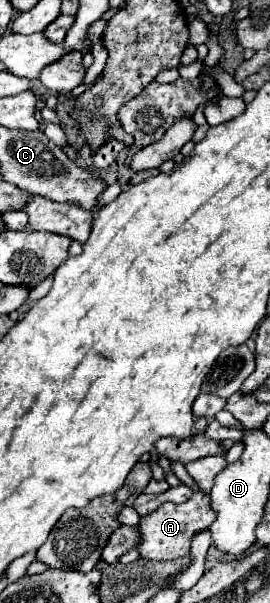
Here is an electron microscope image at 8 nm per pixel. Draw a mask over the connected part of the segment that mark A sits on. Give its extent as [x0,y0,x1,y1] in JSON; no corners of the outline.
[137,462,215,560]

